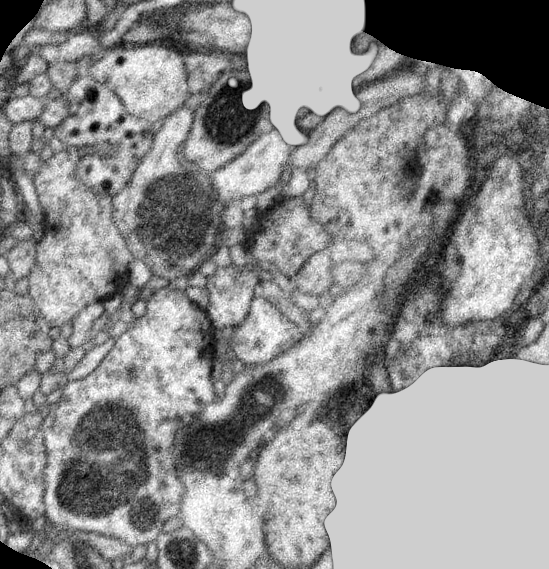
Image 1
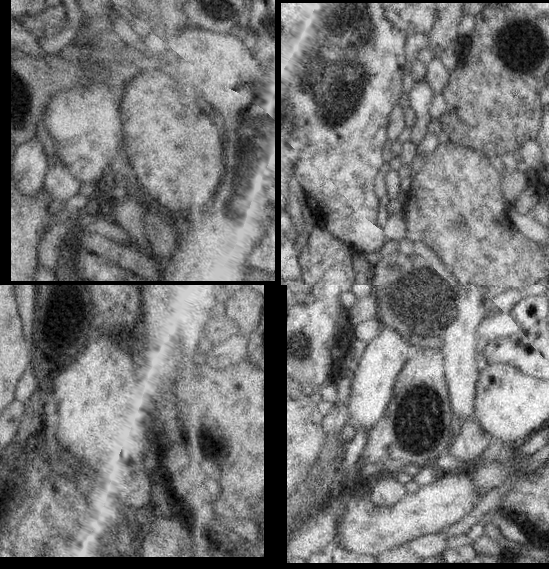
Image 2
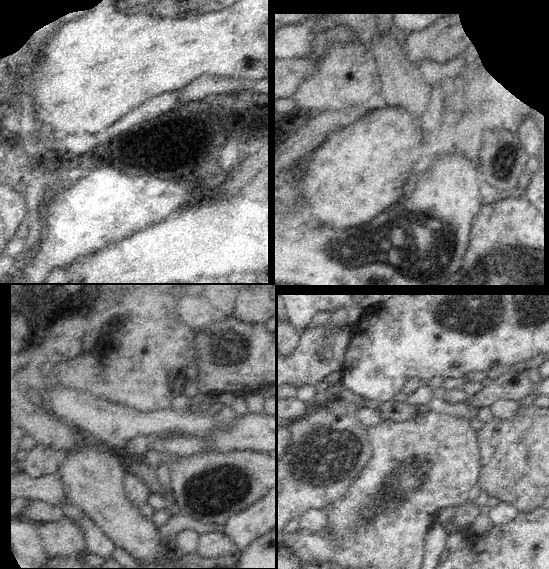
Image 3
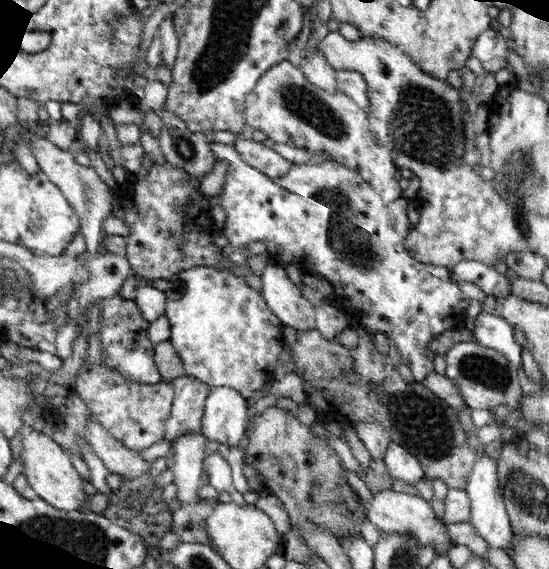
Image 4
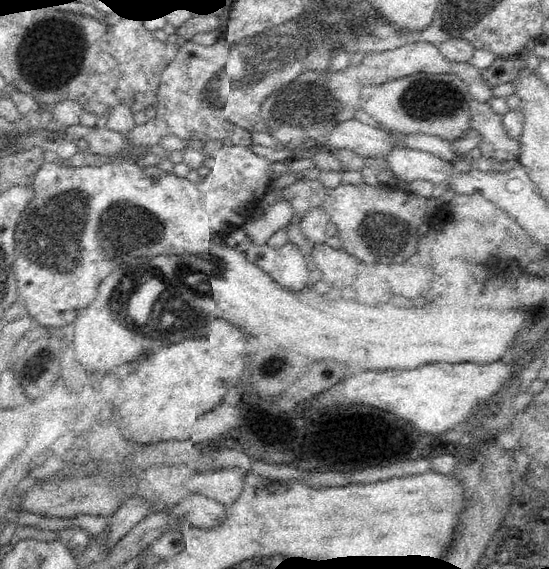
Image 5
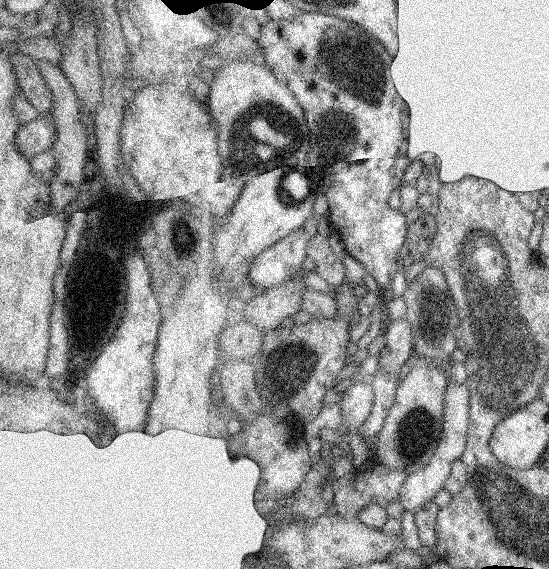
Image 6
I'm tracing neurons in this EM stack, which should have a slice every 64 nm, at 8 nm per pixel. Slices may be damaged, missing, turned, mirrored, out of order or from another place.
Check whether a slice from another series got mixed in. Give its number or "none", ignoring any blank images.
4

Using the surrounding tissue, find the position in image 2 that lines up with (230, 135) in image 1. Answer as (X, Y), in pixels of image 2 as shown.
(410, 396)

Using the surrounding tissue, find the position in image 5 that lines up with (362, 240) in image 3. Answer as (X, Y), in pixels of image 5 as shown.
(200, 326)

